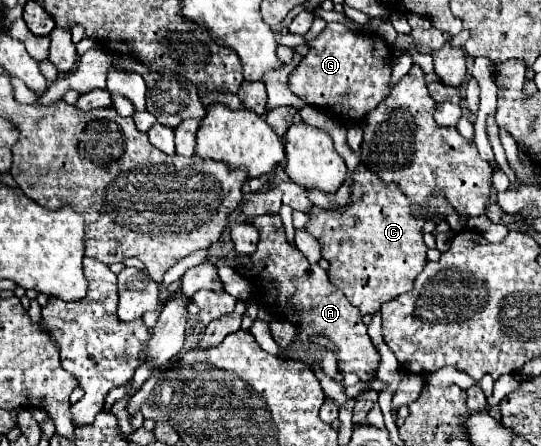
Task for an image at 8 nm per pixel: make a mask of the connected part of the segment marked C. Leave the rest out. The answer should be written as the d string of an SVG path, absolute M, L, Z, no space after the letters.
M364 163L350 173L348 183L350 203L346 203L342 211L306 209L310 221L304 229L322 245L322 257L330 261L332 285L336 285L362 315L368 315L368 309L380 309L382 303L414 289L414 279L428 261L422 239L426 221L412 211L398 183L382 183Z

